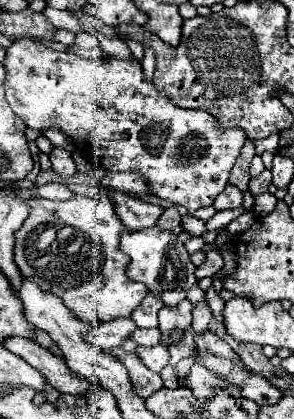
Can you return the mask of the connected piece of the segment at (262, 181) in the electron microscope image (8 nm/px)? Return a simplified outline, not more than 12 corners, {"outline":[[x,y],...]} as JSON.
{"outline":[[265,169],[251,179],[249,193],[253,197],[265,193],[271,185],[271,171]]}

